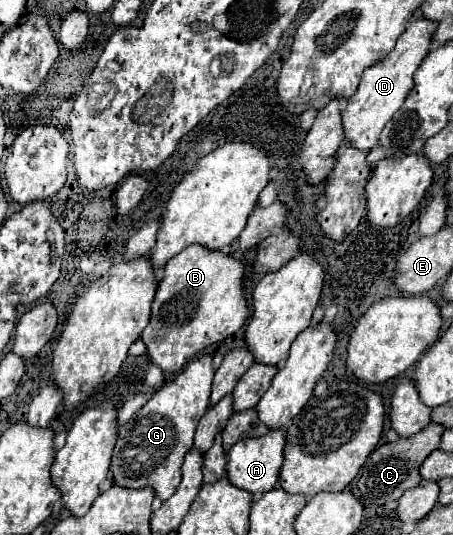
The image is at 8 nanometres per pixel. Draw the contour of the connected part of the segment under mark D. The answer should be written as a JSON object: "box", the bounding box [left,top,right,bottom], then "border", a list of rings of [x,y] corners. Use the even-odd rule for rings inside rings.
{"box":[342,19,436,149],"border":[[[416,19],[408,23],[408,29],[400,35],[394,51],[386,55],[382,63],[376,63],[374,67],[366,69],[362,73],[362,81],[358,91],[346,101],[346,107],[342,111],[342,127],[346,141],[356,149],[370,149],[378,145],[378,135],[386,121],[402,107],[402,99],[406,99],[410,87],[414,85],[414,71],[422,63],[422,59],[428,55],[432,45],[432,33],[436,23],[428,19]]]}

